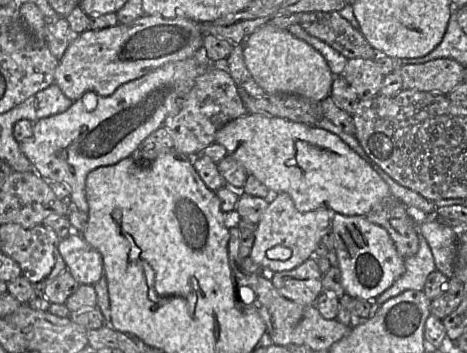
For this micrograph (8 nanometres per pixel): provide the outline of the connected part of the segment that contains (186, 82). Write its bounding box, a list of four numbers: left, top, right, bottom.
[20,46,227,213]

